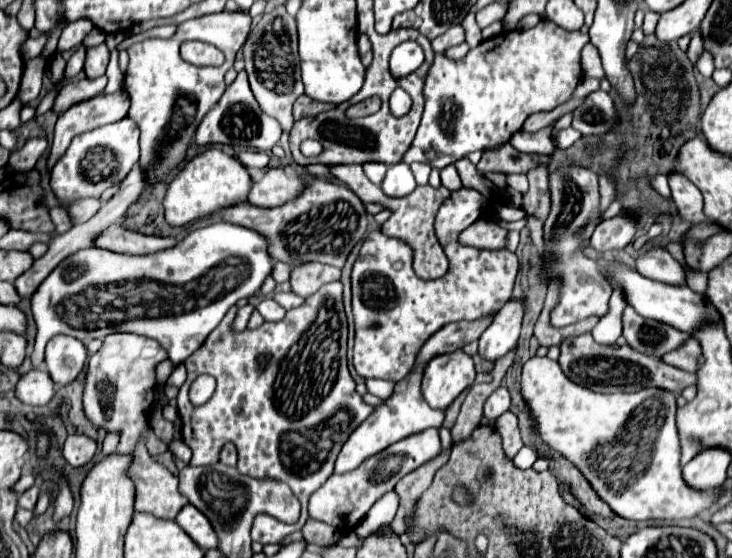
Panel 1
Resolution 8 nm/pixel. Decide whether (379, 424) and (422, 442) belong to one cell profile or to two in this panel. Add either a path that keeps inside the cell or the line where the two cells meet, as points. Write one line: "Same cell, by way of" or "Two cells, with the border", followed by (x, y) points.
Two cells, with the border (351, 471), (362, 465), (369, 457), (381, 453), (387, 447), (400, 442), (401, 439), (409, 438), (409, 435), (420, 433), (431, 427), (439, 428)

